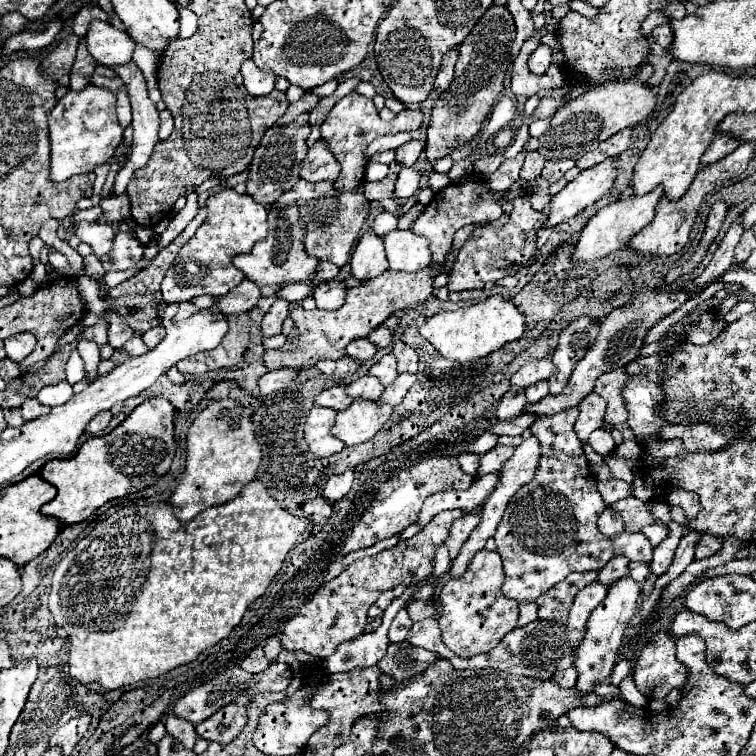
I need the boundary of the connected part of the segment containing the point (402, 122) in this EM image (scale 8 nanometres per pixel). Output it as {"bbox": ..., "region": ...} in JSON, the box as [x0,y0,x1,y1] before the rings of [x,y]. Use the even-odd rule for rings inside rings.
{"bbox":[321,92,423,190],"region":[[[351,92],[347,94],[345,98],[341,98],[333,108],[331,112],[327,114],[325,122],[321,124],[321,138],[329,144],[331,152],[335,154],[337,162],[341,164],[341,174],[335,182],[335,188],[341,188],[341,190],[351,190],[351,188],[357,188],[357,184],[363,180],[363,172],[365,172],[365,148],[369,146],[369,142],[373,142],[377,136],[383,136],[383,134],[397,134],[397,132],[413,132],[421,126],[423,122],[423,116],[419,110],[411,110],[411,108],[405,108],[401,110],[391,122],[385,122],[379,118],[379,112],[373,104],[373,100],[357,94],[357,92]]]}

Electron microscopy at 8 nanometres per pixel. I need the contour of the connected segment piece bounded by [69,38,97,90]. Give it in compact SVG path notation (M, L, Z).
M85 38L79 40L79 48L77 48L77 58L75 58L75 64L73 64L73 70L71 70L71 88L73 90L81 90L85 88L87 84L90 84L91 78L97 62L85 50Z

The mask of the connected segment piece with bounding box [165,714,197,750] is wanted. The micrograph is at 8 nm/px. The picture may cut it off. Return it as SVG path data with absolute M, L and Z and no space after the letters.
M169 714L167 718L165 718L165 726L167 726L167 732L171 734L171 736L175 736L177 740L181 740L181 744L185 746L185 748L193 748L193 744L195 744L195 740L197 740L197 734L195 734L195 726L193 724L189 724L187 720L181 720L179 716L175 716L175 714Z

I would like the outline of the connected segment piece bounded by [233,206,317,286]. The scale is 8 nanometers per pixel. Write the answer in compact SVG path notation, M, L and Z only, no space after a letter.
M289 206L283 212L273 212L269 216L269 234L259 240L249 254L239 254L233 264L255 284L289 284L303 282L317 270L317 260L309 256L303 248L303 228L297 222L297 206Z

